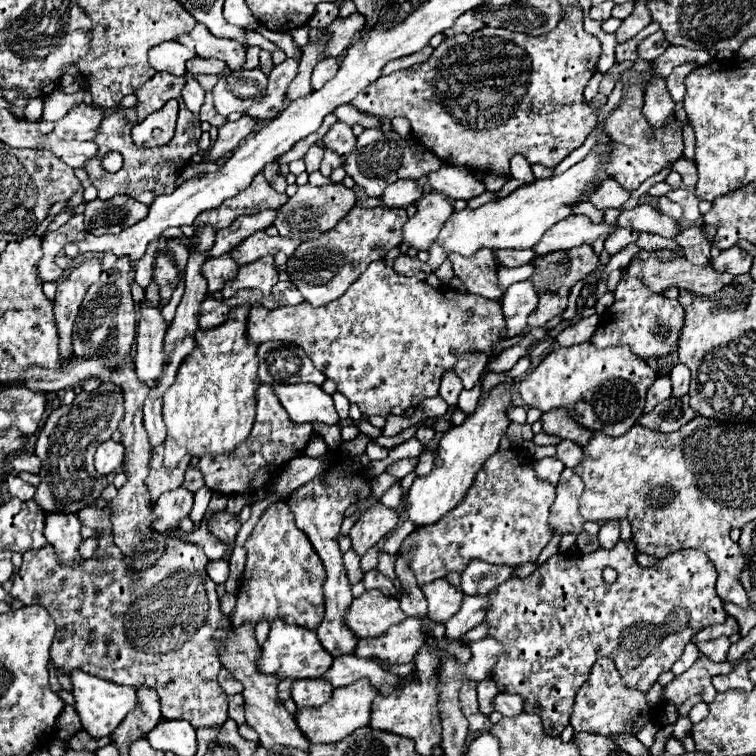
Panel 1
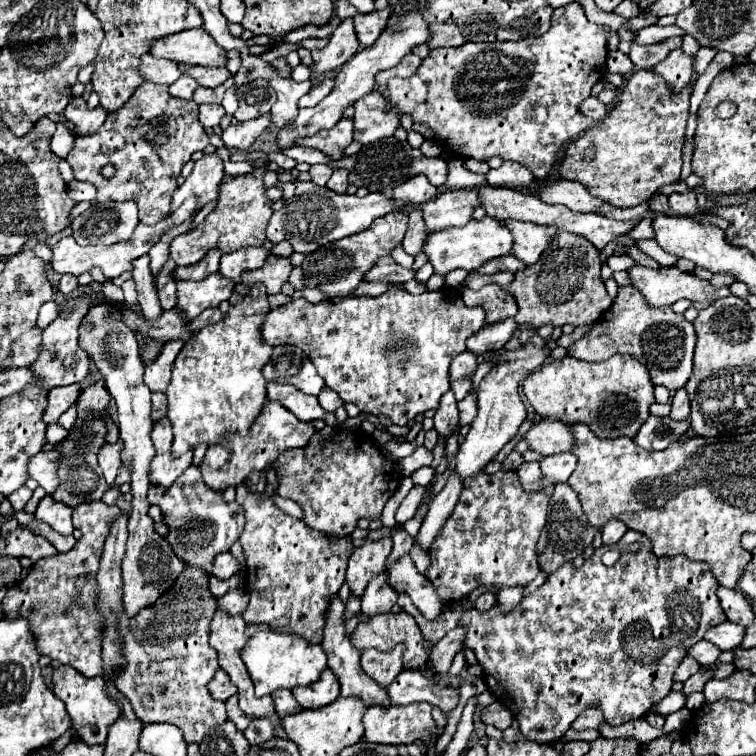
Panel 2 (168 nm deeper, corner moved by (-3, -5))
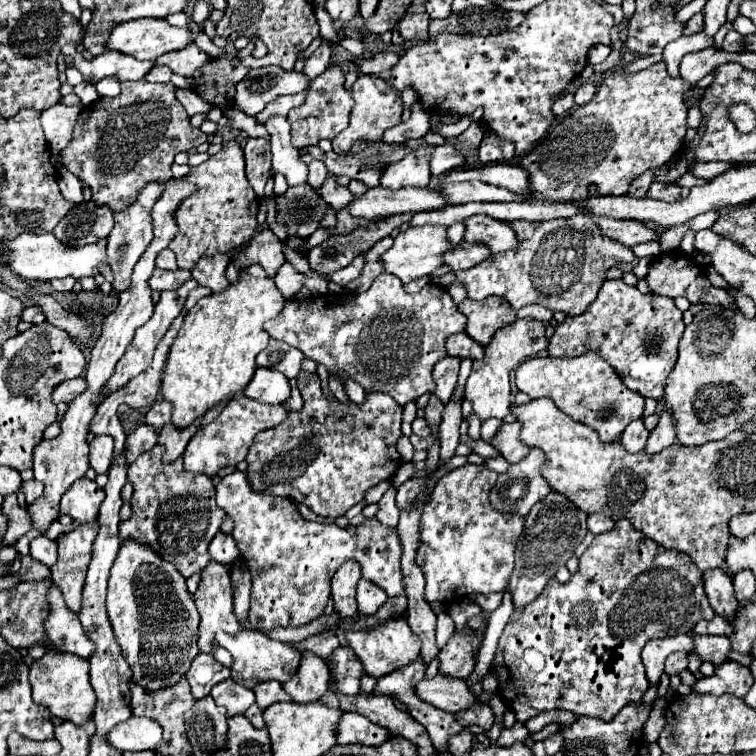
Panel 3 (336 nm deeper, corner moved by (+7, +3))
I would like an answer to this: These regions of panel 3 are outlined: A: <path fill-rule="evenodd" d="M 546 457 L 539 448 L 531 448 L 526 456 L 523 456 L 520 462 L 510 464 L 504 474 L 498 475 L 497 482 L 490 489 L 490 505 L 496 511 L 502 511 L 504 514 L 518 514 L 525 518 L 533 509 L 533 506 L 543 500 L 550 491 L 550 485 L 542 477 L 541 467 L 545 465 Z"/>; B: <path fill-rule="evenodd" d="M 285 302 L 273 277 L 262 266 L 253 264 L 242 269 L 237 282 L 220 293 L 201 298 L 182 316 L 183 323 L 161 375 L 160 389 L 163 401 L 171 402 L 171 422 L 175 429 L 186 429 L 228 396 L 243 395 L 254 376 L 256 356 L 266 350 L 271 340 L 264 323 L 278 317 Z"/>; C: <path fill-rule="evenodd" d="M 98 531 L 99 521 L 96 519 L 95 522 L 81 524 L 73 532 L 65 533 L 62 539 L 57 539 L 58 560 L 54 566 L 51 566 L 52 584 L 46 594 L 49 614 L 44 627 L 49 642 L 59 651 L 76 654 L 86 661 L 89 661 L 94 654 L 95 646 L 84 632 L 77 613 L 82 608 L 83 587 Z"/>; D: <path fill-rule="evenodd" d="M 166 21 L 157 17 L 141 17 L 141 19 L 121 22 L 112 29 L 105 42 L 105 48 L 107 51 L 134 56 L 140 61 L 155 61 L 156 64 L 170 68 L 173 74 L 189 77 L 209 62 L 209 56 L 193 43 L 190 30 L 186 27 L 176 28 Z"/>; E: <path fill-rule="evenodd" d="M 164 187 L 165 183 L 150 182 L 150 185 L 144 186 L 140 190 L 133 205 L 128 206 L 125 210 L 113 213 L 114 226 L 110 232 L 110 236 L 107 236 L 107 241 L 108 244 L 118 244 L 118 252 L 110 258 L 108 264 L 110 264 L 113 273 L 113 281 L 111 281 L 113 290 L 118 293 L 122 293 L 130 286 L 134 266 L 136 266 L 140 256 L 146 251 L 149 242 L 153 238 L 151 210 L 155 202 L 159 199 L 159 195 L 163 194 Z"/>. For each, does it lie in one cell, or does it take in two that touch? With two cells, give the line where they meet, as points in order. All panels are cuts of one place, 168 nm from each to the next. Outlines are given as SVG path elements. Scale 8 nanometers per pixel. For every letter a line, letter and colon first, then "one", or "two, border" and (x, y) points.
A: one
B: one
C: two, border (52, 583), (61, 590), (65, 604), (76, 613)
D: two, border (192, 43), (180, 49), (159, 55), (154, 60)
E: one

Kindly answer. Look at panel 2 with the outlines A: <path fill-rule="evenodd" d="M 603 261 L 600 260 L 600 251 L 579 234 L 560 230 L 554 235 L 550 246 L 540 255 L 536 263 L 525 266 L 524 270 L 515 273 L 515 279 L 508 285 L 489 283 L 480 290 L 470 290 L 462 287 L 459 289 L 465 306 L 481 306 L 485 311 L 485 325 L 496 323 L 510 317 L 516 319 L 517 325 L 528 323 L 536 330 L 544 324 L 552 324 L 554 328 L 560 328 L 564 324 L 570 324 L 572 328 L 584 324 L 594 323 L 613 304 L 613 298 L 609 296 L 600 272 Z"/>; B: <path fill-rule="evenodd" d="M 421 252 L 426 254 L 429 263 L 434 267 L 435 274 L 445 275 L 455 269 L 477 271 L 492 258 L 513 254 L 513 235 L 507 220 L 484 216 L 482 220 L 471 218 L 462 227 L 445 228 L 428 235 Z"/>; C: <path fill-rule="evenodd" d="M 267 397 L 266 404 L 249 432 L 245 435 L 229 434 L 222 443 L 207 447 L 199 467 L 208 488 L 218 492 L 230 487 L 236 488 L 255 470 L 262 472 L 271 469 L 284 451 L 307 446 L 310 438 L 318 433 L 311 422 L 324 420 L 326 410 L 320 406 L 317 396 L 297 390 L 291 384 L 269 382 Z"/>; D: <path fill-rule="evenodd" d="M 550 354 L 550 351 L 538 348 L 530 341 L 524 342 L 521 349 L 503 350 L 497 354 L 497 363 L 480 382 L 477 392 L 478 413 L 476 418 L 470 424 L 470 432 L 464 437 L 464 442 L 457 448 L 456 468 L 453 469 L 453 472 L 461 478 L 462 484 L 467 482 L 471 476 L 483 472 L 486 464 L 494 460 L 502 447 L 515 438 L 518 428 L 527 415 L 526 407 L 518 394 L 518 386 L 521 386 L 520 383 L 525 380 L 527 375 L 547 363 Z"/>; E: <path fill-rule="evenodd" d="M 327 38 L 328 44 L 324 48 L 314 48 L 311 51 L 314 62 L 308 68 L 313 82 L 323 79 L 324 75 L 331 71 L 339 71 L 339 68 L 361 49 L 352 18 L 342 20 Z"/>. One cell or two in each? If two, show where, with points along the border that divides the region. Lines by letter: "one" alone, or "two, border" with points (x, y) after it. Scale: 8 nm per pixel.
A: two, border (504, 288), (512, 294), (517, 306), (517, 311), (512, 316)
B: one
C: two, border (268, 400), (279, 401), (296, 417), (310, 423)
D: one
E: one

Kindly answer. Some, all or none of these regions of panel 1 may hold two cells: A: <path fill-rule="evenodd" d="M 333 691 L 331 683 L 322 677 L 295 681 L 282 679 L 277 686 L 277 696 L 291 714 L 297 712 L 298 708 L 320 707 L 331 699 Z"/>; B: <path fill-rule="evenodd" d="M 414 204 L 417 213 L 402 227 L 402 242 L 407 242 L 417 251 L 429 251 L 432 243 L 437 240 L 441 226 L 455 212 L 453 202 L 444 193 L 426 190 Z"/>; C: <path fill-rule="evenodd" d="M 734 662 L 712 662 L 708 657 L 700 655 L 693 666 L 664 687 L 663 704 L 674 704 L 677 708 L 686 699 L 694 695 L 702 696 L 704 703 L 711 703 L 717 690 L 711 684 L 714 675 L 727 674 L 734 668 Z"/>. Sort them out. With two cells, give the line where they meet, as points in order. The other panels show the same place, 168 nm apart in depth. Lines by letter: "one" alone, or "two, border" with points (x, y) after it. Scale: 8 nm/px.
A: two, border (293, 681), (290, 686), (290, 692), (292, 700), (298, 707)
B: one
C: one

